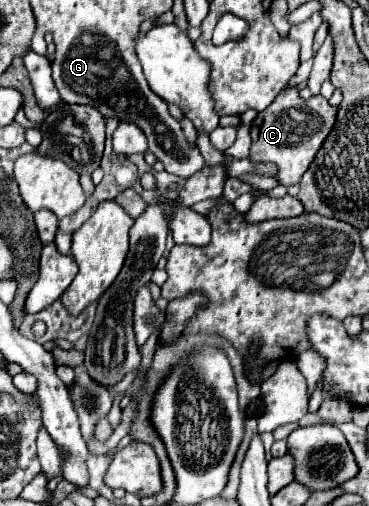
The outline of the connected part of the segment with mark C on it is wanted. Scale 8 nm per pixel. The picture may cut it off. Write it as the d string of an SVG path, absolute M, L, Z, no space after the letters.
M286 87L250 127L252 163L274 163L278 173L274 175L280 185L290 187L300 183L308 165L312 163L316 151L324 143L328 131L336 121L336 107L332 107L322 95L314 95L310 101L304 101L296 87Z

